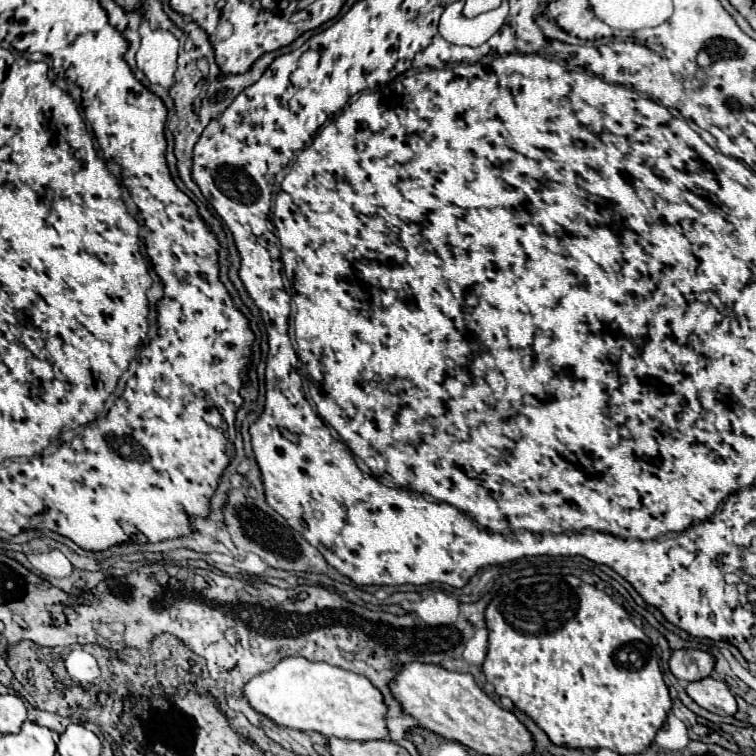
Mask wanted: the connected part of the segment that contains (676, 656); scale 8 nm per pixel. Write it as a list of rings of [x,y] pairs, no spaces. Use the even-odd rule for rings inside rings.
[[[675,650],[669,660],[671,672],[681,682],[697,682],[713,676],[715,656],[705,650]]]

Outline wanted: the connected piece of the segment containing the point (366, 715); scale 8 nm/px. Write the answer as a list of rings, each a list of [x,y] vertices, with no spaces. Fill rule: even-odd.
[[[287,656],[271,670],[253,676],[243,686],[243,698],[249,706],[273,720],[301,732],[319,732],[347,740],[385,740],[387,706],[379,690],[355,672],[331,666],[327,662],[309,662],[301,656]]]

